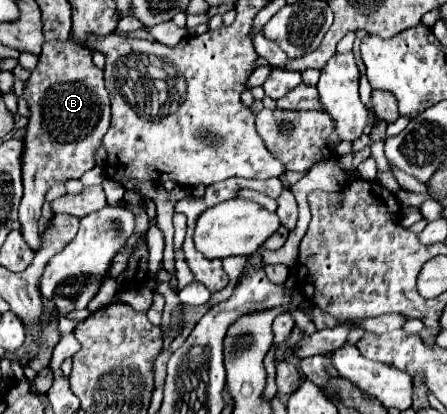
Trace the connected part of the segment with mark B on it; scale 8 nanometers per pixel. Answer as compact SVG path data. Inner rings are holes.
M73 40L45 42L43 52L39 56L39 64L31 72L31 78L25 82L25 100L31 104L29 106L31 118L27 124L25 152L23 152L25 194L19 206L19 222L21 222L21 234L33 252L37 252L43 244L37 224L41 218L41 204L45 200L47 190L53 184L65 184L67 180L81 178L87 170L91 170L95 166L95 160L93 160L95 150L101 146L101 140L109 128L109 120L111 120L109 92L105 90L105 84L103 84L103 70L99 70L91 58L93 54Z

